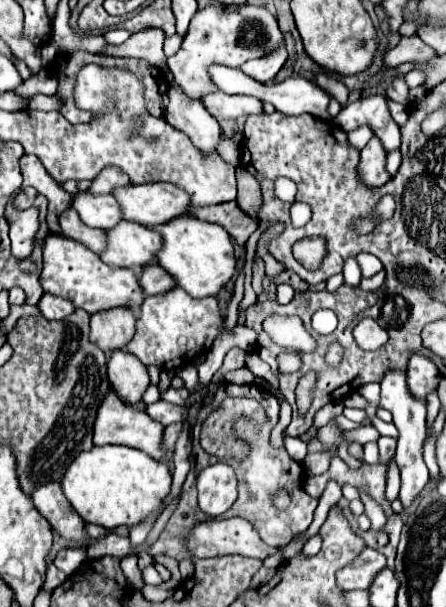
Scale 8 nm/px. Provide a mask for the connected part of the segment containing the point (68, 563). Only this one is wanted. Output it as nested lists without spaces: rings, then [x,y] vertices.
[[[66,547],[66,549],[60,549],[56,559],[54,559],[54,565],[64,571],[66,575],[72,575],[78,571],[78,567],[84,563],[86,559],[86,549],[84,547]]]

